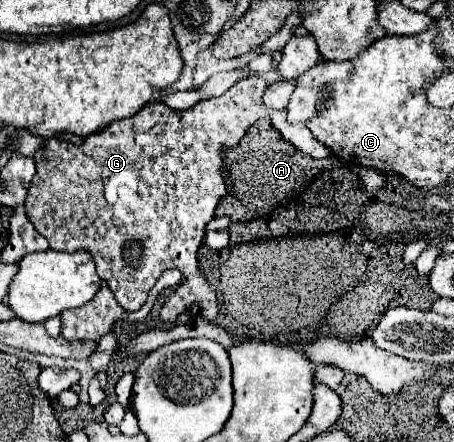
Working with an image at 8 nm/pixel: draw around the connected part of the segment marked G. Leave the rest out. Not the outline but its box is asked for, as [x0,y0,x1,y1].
[26,77,330,323]

